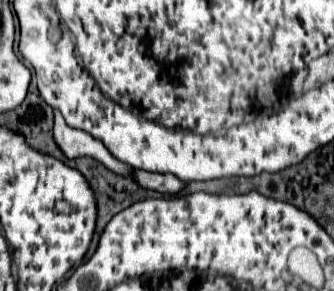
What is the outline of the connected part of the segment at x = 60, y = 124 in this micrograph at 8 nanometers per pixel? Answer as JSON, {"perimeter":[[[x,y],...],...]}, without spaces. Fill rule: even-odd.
{"perimeter":[[[55,110],[55,128],[53,128],[53,138],[59,146],[59,150],[69,158],[81,158],[81,156],[91,156],[99,162],[103,162],[109,170],[113,170],[119,176],[127,176],[131,178],[131,172],[135,172],[129,164],[113,158],[109,154],[109,150],[91,134],[81,132],[77,128],[67,126],[67,122],[61,118],[61,114]]]}

